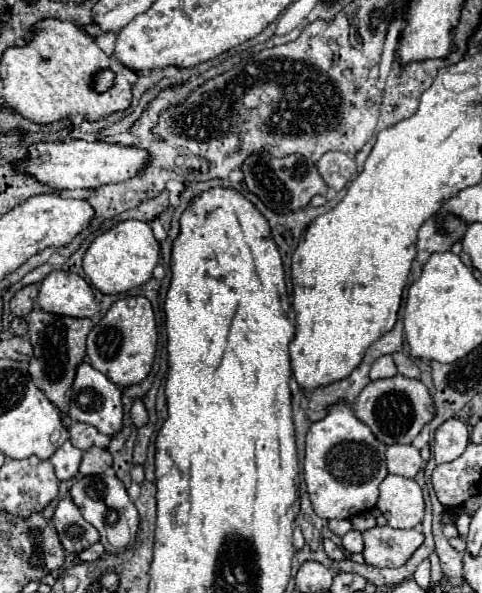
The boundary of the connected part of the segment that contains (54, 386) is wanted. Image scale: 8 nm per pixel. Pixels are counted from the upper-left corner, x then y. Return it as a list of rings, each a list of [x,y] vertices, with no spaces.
[[[35,307],[29,313],[29,341],[33,345],[33,357],[29,361],[29,375],[33,383],[45,391],[45,395],[59,407],[63,417],[67,417],[67,403],[69,403],[69,389],[75,379],[75,367],[85,357],[85,337],[91,331],[93,323],[91,319],[77,319],[77,317],[65,317],[47,313],[39,307]]]

